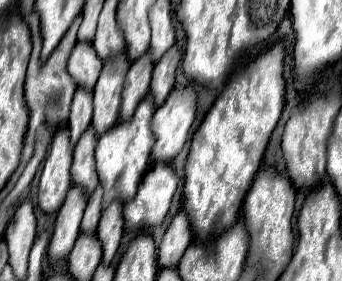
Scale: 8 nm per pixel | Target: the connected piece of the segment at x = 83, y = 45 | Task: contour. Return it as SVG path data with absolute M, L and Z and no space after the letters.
M78 42L68 60L68 72L80 88L92 90L96 86L98 74L102 70L102 60L90 42Z

